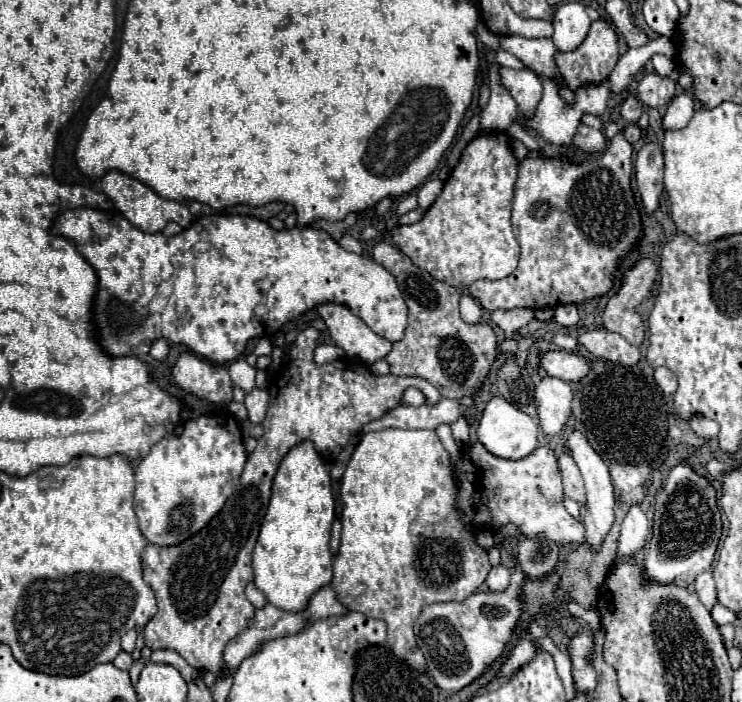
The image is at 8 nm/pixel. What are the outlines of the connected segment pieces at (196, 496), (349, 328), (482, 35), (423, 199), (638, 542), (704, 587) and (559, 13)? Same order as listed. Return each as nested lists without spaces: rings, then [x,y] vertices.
[[[197,416],[157,442],[135,468],[135,514],[151,544],[181,544],[223,508],[239,484],[247,454],[233,416]]]
[[[321,304],[317,312],[323,318],[335,344],[343,348],[349,358],[359,358],[361,362],[371,366],[375,360],[385,358],[387,352],[391,350],[391,342],[375,334],[347,306]]]
[[[479,20],[479,24],[477,24],[477,38],[479,38],[489,50],[493,50],[493,52],[499,50],[499,38],[497,38],[493,32],[489,32],[481,20]]]
[[[433,178],[433,180],[425,182],[425,184],[419,188],[419,192],[417,192],[419,206],[421,206],[423,210],[427,210],[427,208],[433,204],[433,200],[441,194],[441,188],[443,188],[443,180],[439,180],[439,178]]]
[[[633,504],[621,524],[621,536],[619,536],[619,556],[635,556],[641,546],[645,544],[649,534],[649,520],[639,504]]]
[[[703,572],[695,580],[695,592],[697,592],[699,600],[705,604],[705,608],[713,610],[713,606],[717,604],[717,592],[715,592],[715,582],[713,582],[713,574],[711,572]]]
[[[565,2],[555,8],[555,18],[553,18],[553,44],[561,52],[571,52],[575,50],[587,36],[591,26],[589,14],[583,4],[579,2]]]

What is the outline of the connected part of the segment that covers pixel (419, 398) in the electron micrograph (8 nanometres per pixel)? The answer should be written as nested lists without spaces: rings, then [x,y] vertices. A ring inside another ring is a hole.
[[[407,388],[403,394],[403,404],[421,406],[421,404],[425,404],[425,394],[419,388]]]

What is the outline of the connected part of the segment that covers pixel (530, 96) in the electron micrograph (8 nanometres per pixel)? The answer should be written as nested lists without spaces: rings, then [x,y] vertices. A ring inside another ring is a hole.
[[[501,68],[501,84],[509,90],[513,100],[517,102],[519,116],[523,116],[523,118],[533,116],[533,112],[541,100],[539,76],[529,68],[523,68],[523,70]]]

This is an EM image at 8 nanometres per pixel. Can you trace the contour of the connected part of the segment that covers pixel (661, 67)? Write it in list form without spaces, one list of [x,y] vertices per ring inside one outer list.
[[[657,54],[657,56],[651,58],[651,62],[653,62],[653,68],[655,68],[655,72],[659,76],[665,76],[665,78],[671,78],[671,80],[679,78],[679,68],[677,68],[677,64],[673,60]]]

